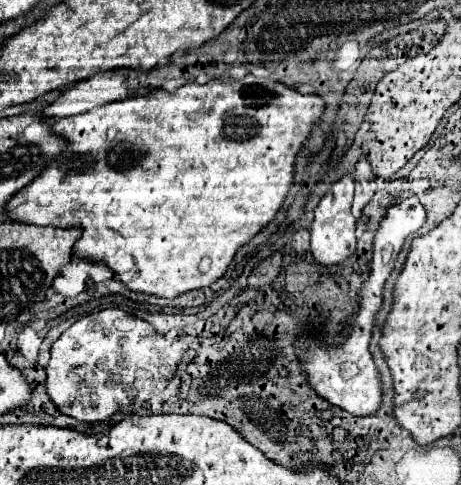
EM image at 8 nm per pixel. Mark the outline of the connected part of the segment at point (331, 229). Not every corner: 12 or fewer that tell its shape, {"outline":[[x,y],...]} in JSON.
{"outline":[[342,175],[320,199],[312,255],[336,265],[356,249],[354,181]]}

